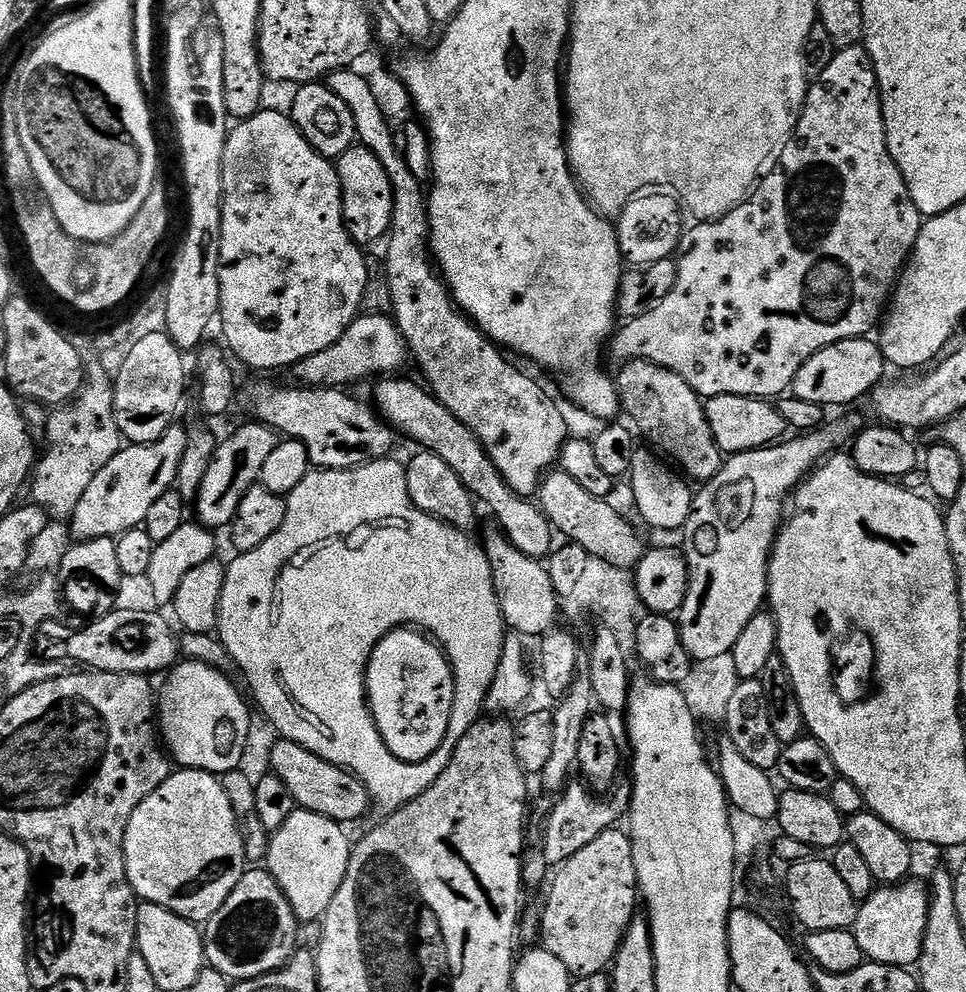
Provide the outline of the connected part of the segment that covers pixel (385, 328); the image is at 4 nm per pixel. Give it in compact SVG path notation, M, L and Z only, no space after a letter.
M361 314L356 321L347 328L334 342L334 346L326 346L318 354L303 360L301 364L295 365L294 373L301 385L309 388L339 388L352 386L359 380L364 380L367 376L384 378L389 374L396 374L400 367L407 361L410 351L404 343L404 336L401 334L395 319L391 315L367 316Z

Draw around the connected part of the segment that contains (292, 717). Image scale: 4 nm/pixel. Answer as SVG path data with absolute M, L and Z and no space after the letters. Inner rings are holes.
M396 458L372 460L369 464L361 464L359 468L329 468L327 470L312 470L287 497L288 509L286 522L262 542L262 546L254 546L254 550L233 555L232 561L227 561L224 573L226 582L222 586L222 602L218 618L218 637L226 650L234 658L239 668L239 675L248 683L247 691L252 691L251 699L256 704L262 716L276 728L283 739L298 742L306 750L318 754L326 762L346 770L352 776L357 776L366 786L369 801L380 811L380 814L397 812L414 798L418 798L432 783L446 770L452 760L458 742L475 726L477 720L485 715L486 694L490 694L490 686L494 686L494 674L498 674L498 662L502 658L506 625L504 615L498 602L498 594L494 590L494 578L490 570L490 562L486 558L483 547L479 543L472 544L472 536L459 528L444 524L438 518L418 510L412 505L412 499L406 486L406 467L399 464ZM411 626L416 630L423 630L431 639L435 640L444 649L445 656L452 663L452 676L456 679L456 693L454 706L450 710L450 726L446 726L446 738L442 738L442 746L430 754L422 762L406 762L399 760L386 746L382 734L372 717L372 710L368 707L368 663L382 638L396 628Z

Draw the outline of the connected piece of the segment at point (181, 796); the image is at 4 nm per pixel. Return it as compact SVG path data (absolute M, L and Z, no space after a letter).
M193 768L173 771L130 814L124 861L130 886L141 901L166 906L197 926L214 918L246 871L242 834L219 779Z

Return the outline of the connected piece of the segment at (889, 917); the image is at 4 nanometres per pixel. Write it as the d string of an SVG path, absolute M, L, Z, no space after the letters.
M909 878L891 886L877 887L876 891L857 907L854 931L858 946L862 946L868 960L903 968L919 961L926 934L930 892L925 885L923 888L922 885L915 884L914 880Z

